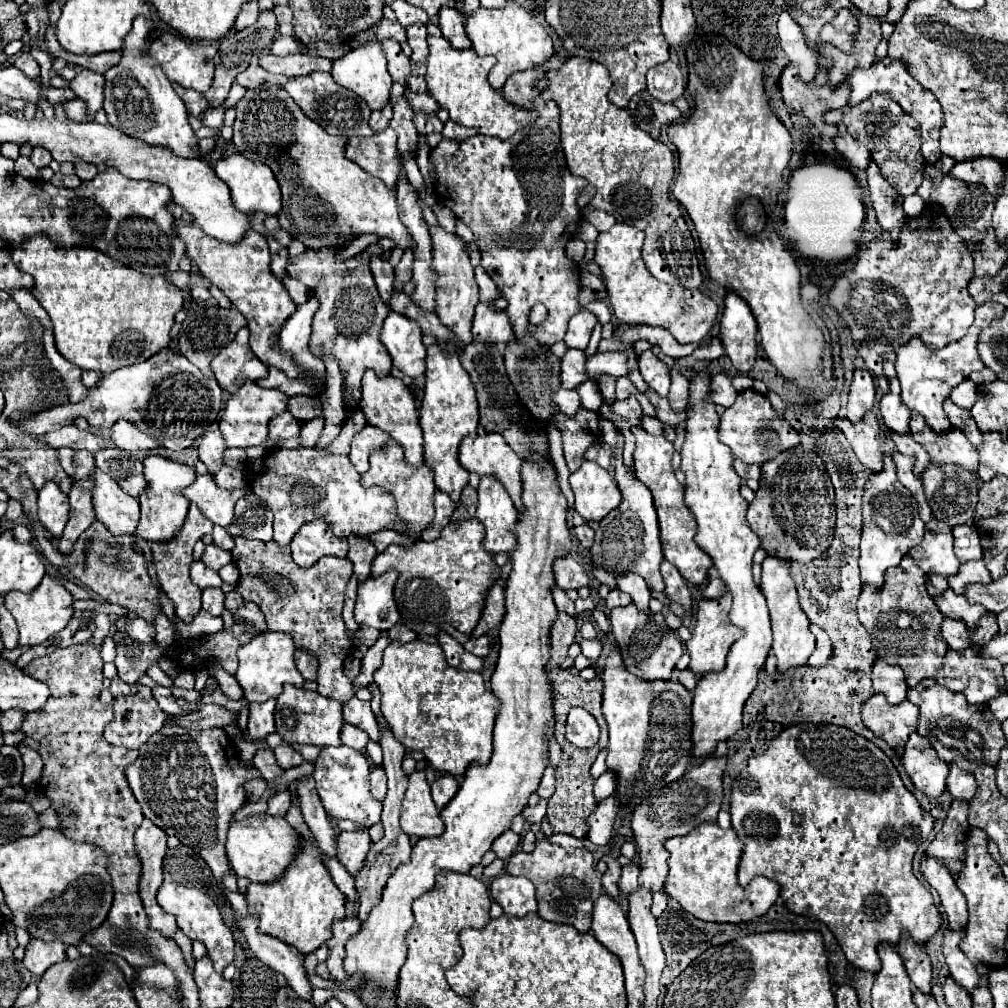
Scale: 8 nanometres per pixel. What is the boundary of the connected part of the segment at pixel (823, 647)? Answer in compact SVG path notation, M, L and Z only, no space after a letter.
M811 625L811 633L813 633L815 639L817 639L817 647L815 647L815 651L811 653L811 657L809 657L809 665L811 665L811 667L821 667L821 665L831 657L833 647L831 647L831 641L829 641L827 633L825 633L823 629L819 629L817 625Z

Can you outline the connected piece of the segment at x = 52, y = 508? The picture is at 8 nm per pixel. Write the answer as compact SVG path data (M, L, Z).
M47 483L39 491L37 505L39 505L37 517L43 523L43 527L53 537L61 537L63 527L67 523L67 513L69 513L69 499L67 499L67 495L55 483Z

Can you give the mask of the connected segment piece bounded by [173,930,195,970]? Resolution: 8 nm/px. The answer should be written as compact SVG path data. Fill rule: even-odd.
M181 930L175 933L173 939L181 948L187 965L190 967L190 969L194 970L195 959L193 959L192 957L192 940L189 939L189 937L187 937L186 935L184 935Z

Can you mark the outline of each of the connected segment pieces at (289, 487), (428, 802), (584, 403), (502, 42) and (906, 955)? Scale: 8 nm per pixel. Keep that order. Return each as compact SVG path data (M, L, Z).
M299 447L271 451L269 457L261 457L255 463L265 463L265 471L249 471L251 479L257 477L257 483L249 483L249 487L257 497L265 499L273 511L273 539L279 545L289 545L299 527L313 519L325 519L335 531L343 533L343 537L349 533L367 537L381 529L403 531L403 523L399 523L399 517L395 515L395 499L381 487L365 489L359 483L359 473L351 465L349 455Z
M413 771L409 775L409 785L403 797L401 809L401 829L407 835L417 837L435 837L443 833L443 821L431 799L429 783L425 781L423 771Z
M583 381L577 387L577 393L581 397L581 407L591 409L591 411L599 411L599 407L603 403L603 395L599 393L599 387L595 381Z
M509 1L503 9L483 9L479 7L469 19L465 21L465 33L473 43L473 49L479 57L495 55L497 63L489 71L489 85L493 89L501 89L505 79L511 73L525 71L531 67L541 67L553 55L553 41L547 29L537 23L519 3Z
M903 935L903 939L897 945L897 951L903 959L903 965L907 969L911 983L915 985L915 989L929 995L931 993L931 961L921 947L923 945L919 945L911 937Z

